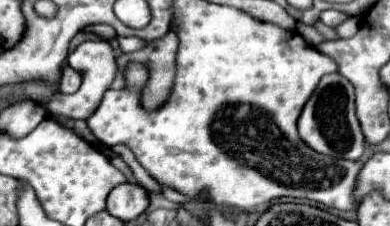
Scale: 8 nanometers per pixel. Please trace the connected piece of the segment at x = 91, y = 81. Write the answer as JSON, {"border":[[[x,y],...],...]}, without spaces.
{"border":[[[87,39],[87,41],[79,43],[73,49],[73,53],[68,54],[67,64],[83,75],[83,83],[81,83],[79,91],[65,96],[56,93],[46,100],[45,104],[43,103],[43,107],[45,106],[45,109],[49,111],[49,115],[63,115],[63,117],[71,117],[71,119],[89,119],[91,113],[95,111],[95,107],[99,107],[103,93],[109,89],[111,81],[115,79],[117,61],[115,61],[113,47],[105,39]]]}

